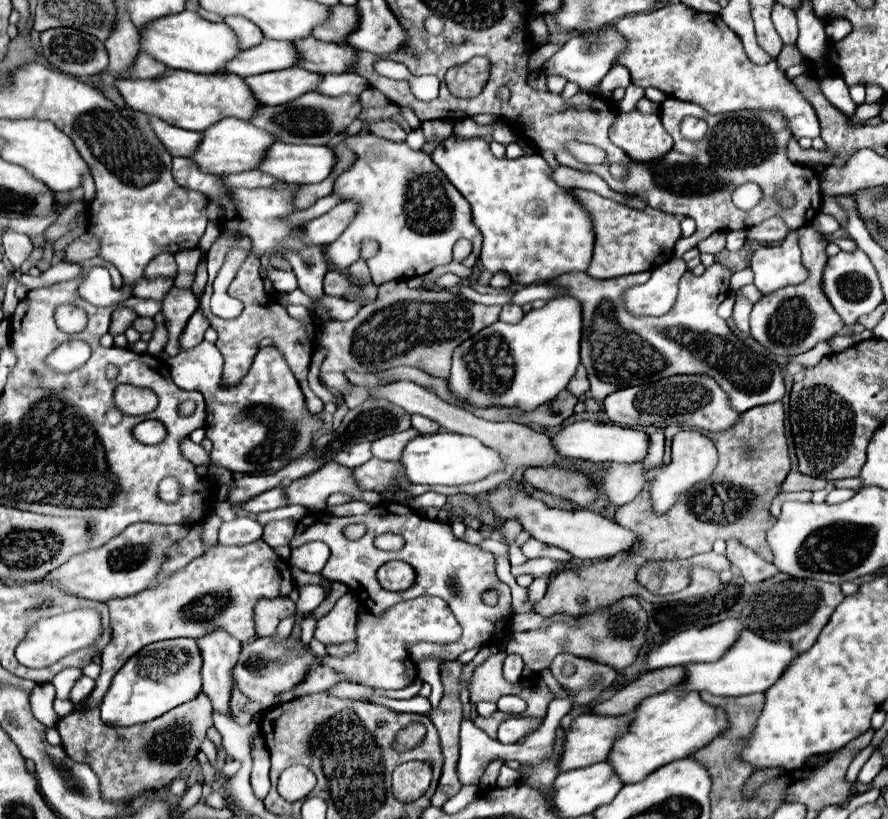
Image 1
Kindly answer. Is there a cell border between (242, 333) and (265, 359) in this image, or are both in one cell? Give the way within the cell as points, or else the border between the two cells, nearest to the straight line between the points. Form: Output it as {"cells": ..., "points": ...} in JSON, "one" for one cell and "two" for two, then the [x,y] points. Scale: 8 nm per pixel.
{"cells":"two","points":[[215,344],[223,356],[222,384],[227,387],[238,385],[240,380],[246,376],[259,348]]}

